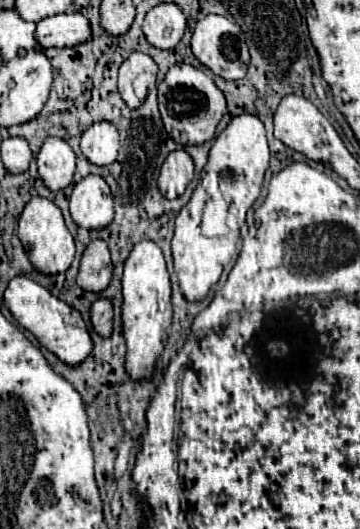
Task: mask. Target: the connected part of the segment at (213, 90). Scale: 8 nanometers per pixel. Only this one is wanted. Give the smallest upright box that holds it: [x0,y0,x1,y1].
[158,63,226,145]

